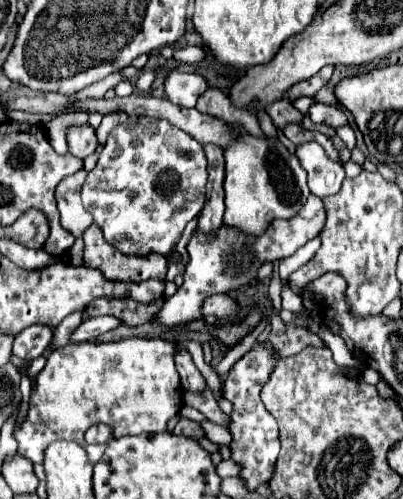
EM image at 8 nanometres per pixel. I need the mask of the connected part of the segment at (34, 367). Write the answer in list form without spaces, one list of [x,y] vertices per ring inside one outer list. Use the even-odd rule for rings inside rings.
[[[37,357],[35,361],[31,361],[29,363],[29,371],[27,371],[27,377],[29,377],[29,381],[31,381],[31,389],[35,389],[35,379],[37,379],[37,375],[41,373],[41,369],[45,367],[45,357]]]

